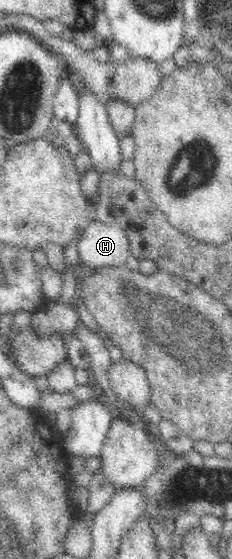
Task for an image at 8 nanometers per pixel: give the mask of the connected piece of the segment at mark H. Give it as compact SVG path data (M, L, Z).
M101 220L91 221L79 247L79 262L89 271L120 267L131 256L130 241L125 229Z

